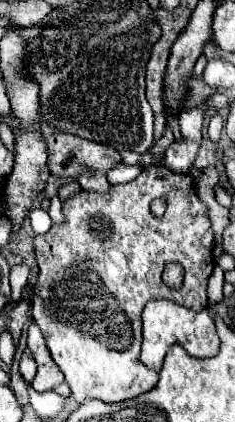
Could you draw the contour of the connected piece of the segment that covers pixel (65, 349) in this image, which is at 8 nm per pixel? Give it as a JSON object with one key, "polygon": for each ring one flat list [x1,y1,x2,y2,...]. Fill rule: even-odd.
{"polygon":[[151,165,147,169,143,169,143,173,133,181,133,183,125,183,125,185,111,185,111,189,105,195,99,193,89,193,89,191,81,191,77,195,73,195,71,199,67,199,63,203,63,213,65,213,65,223,63,225,53,225,45,235,35,235,35,251,37,251,37,265,39,265,39,277,37,283,33,287,33,319,35,323,41,327,41,333,45,335,47,347,51,351,53,361,59,365,59,369,65,375,65,381,71,387,71,395,77,403,85,401,85,399,101,399,107,403,117,403,117,401,127,401,133,399,145,391,151,391,157,381,159,375,155,371,149,371,141,359,141,343,143,343,143,327,141,327,141,311,145,307,147,301,151,299,169,299,177,305,183,305,187,309,193,311,203,311,207,309,209,301,207,301,207,279,213,271,213,257,211,257,211,249,213,249,213,231,211,231,211,223,207,219,207,207,199,201,199,197,195,195,191,177,185,173,173,173,169,171,165,165],[153,199,165,199,167,203,167,211,165,215,159,219,151,213,151,203],[165,263,179,263,185,269,185,279,183,279,183,287,179,291,169,289,167,285,163,285,161,281,161,273]]}

